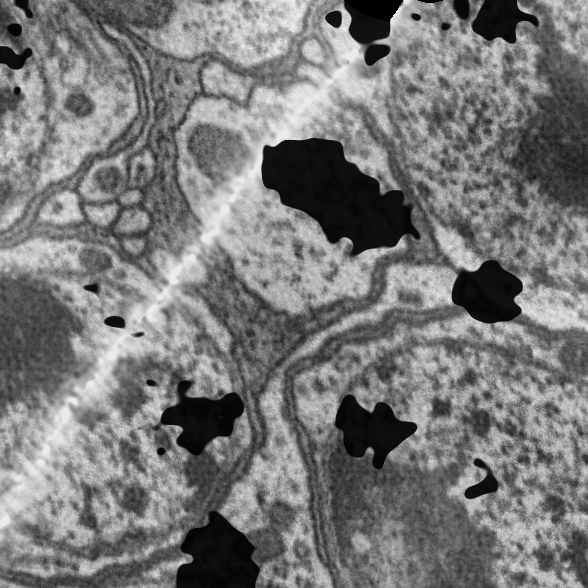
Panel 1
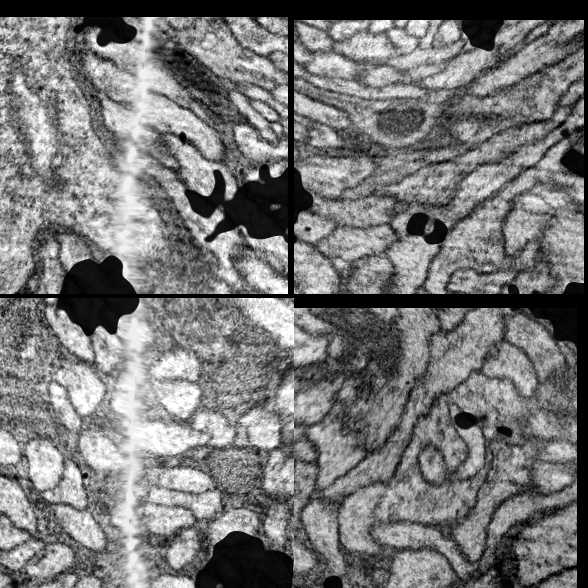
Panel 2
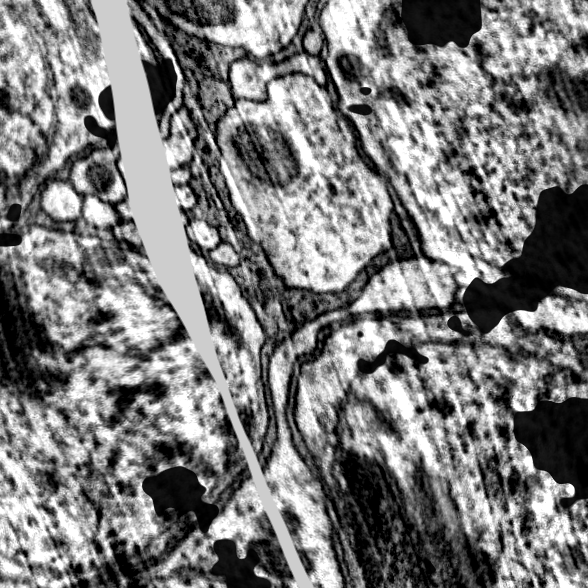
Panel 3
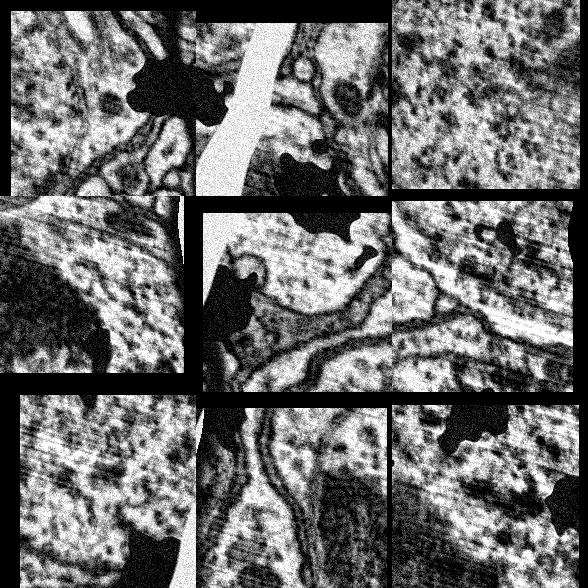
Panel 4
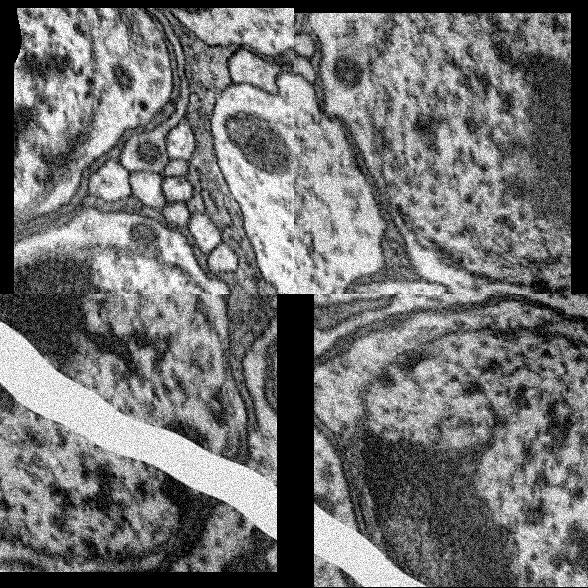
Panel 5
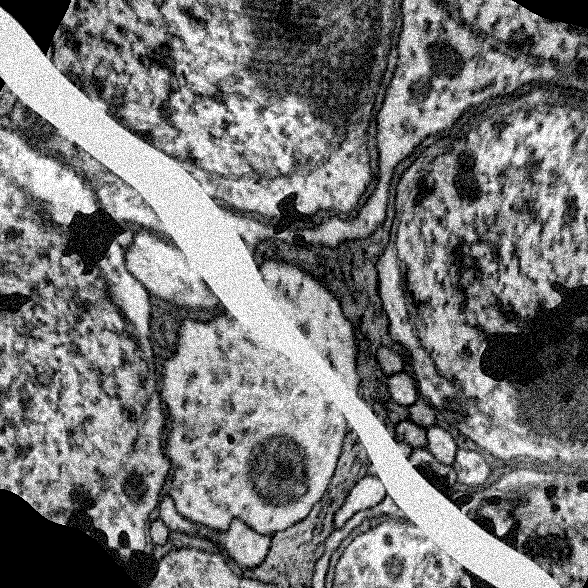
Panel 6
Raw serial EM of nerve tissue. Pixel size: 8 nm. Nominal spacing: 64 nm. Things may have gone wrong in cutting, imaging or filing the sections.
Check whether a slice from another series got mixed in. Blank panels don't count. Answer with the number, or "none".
2

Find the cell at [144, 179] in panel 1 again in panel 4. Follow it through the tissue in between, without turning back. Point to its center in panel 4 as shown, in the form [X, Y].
[170, 152]

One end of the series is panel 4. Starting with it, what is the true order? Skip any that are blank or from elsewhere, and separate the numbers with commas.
4, 3, 6, 5, 1

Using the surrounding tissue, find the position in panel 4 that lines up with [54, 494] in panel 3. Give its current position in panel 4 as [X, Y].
[105, 489]

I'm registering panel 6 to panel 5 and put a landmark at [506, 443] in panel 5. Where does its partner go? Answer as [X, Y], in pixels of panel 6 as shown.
[214, 65]

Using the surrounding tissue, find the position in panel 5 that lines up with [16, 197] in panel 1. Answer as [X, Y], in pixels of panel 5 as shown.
[63, 171]

